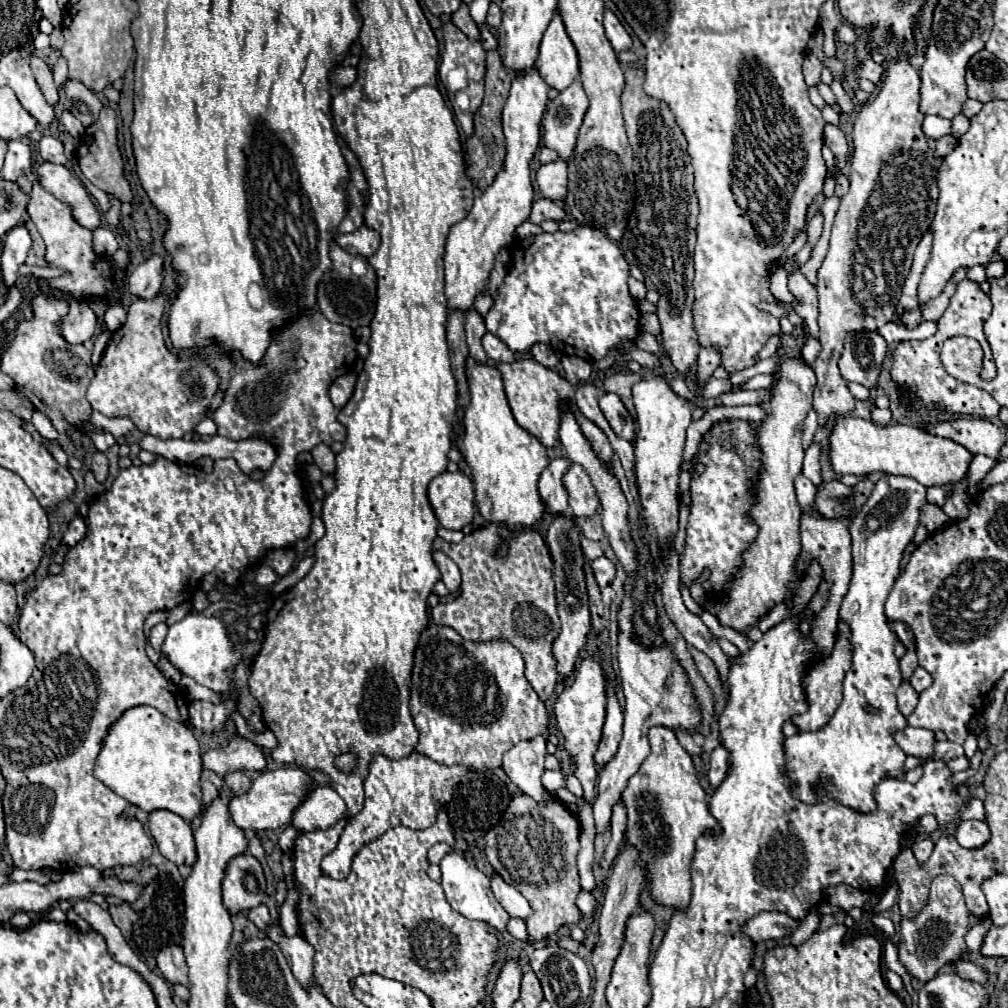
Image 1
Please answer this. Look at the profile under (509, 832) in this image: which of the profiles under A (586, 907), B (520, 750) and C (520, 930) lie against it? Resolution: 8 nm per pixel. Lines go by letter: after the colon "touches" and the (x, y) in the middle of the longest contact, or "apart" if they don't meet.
A: touches (576, 904)
B: touches (534, 798)
C: touches (527, 931)

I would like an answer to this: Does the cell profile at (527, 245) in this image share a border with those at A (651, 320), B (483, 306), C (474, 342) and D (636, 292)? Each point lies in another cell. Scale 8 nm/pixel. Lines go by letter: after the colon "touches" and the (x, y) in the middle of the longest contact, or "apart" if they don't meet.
A: touches (638, 322)
B: touches (490, 308)
C: touches (484, 324)
D: touches (629, 291)

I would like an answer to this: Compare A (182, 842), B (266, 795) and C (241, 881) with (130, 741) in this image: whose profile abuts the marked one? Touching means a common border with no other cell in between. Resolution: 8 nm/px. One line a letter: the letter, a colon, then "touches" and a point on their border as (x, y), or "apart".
A: touches (171, 811)
B: apart
C: apart

